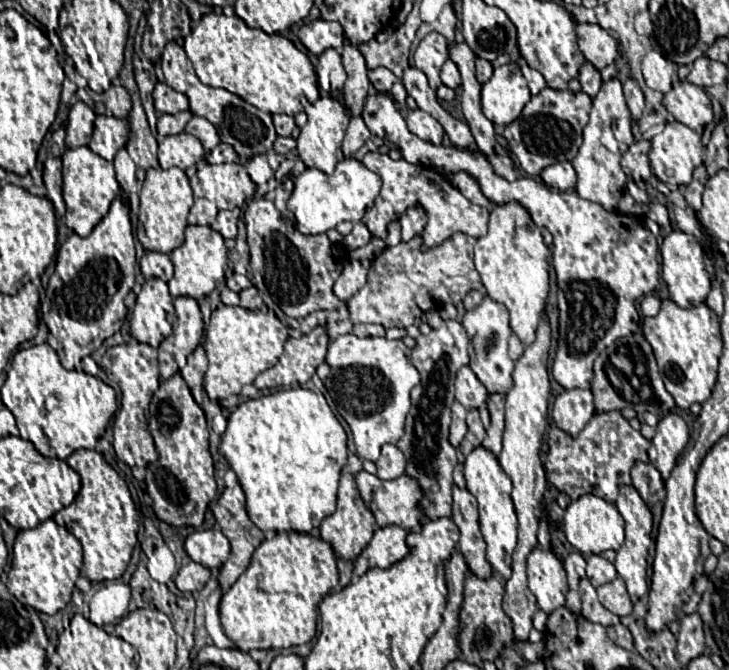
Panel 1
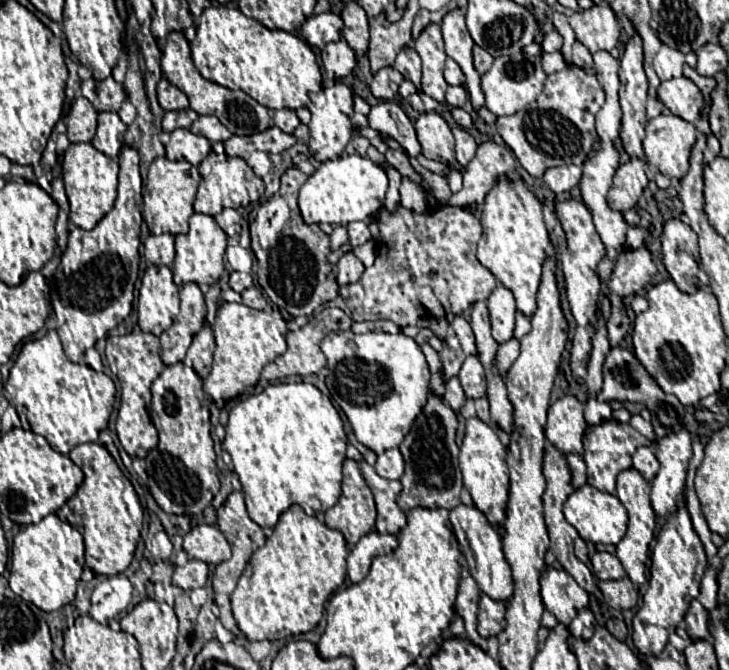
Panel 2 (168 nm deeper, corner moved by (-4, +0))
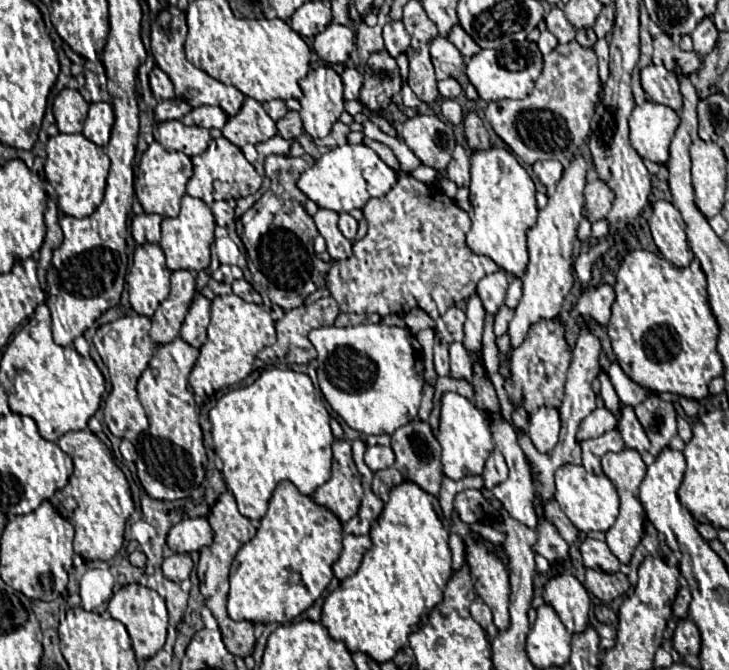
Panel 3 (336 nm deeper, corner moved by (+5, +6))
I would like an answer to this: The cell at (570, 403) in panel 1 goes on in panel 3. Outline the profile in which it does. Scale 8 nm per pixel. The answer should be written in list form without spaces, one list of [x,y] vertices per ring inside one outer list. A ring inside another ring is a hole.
[[[541,406],[529,418],[527,434],[539,452],[549,452],[557,444],[559,430],[561,430],[561,418],[559,418],[557,408]]]

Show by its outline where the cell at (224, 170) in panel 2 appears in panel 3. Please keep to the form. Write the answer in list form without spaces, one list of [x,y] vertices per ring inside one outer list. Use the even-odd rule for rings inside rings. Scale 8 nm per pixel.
[[[223,136],[213,140],[203,154],[193,156],[191,160],[193,160],[193,174],[187,182],[186,193],[200,198],[205,204],[211,204],[212,199],[215,202],[215,200],[237,200],[241,197],[251,196],[261,186],[261,176],[245,160],[243,152],[235,144],[225,140]]]

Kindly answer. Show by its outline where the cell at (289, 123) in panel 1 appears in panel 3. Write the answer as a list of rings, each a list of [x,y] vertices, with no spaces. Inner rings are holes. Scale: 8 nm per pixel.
[[[269,100],[269,102],[263,104],[263,108],[265,108],[265,112],[267,112],[275,122],[281,120],[281,118],[287,114],[287,106],[285,106],[283,100]]]

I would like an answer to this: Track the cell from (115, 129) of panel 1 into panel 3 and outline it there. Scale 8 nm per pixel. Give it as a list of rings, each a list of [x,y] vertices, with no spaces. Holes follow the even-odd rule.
[[[107,102],[91,104],[87,120],[85,120],[83,136],[97,146],[107,146],[113,122],[115,122],[115,118],[113,118],[111,104],[107,104]]]

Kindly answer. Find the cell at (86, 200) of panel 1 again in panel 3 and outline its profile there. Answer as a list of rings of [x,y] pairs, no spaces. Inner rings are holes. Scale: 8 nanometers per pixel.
[[[57,134],[47,142],[45,176],[57,192],[59,210],[73,218],[89,216],[103,200],[109,158],[101,146],[89,142],[83,134]]]

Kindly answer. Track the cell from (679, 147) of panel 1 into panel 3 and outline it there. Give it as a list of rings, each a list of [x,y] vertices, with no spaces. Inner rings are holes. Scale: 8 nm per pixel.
[[[645,102],[635,106],[629,118],[631,146],[643,160],[663,166],[669,160],[669,144],[679,122],[679,116],[663,104]]]

